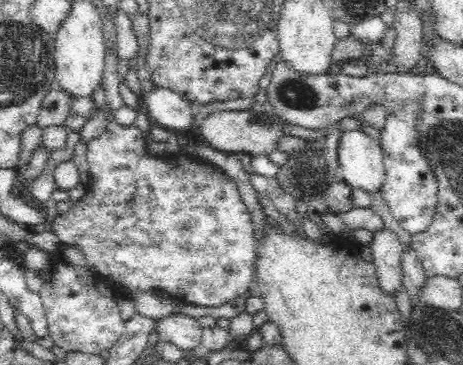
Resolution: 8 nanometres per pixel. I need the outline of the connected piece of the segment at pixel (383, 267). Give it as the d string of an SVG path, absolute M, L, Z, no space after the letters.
M384 228L372 233L374 238L368 247L372 250L371 263L377 272L379 288L393 297L394 291L403 286L400 259L403 245L390 229Z

